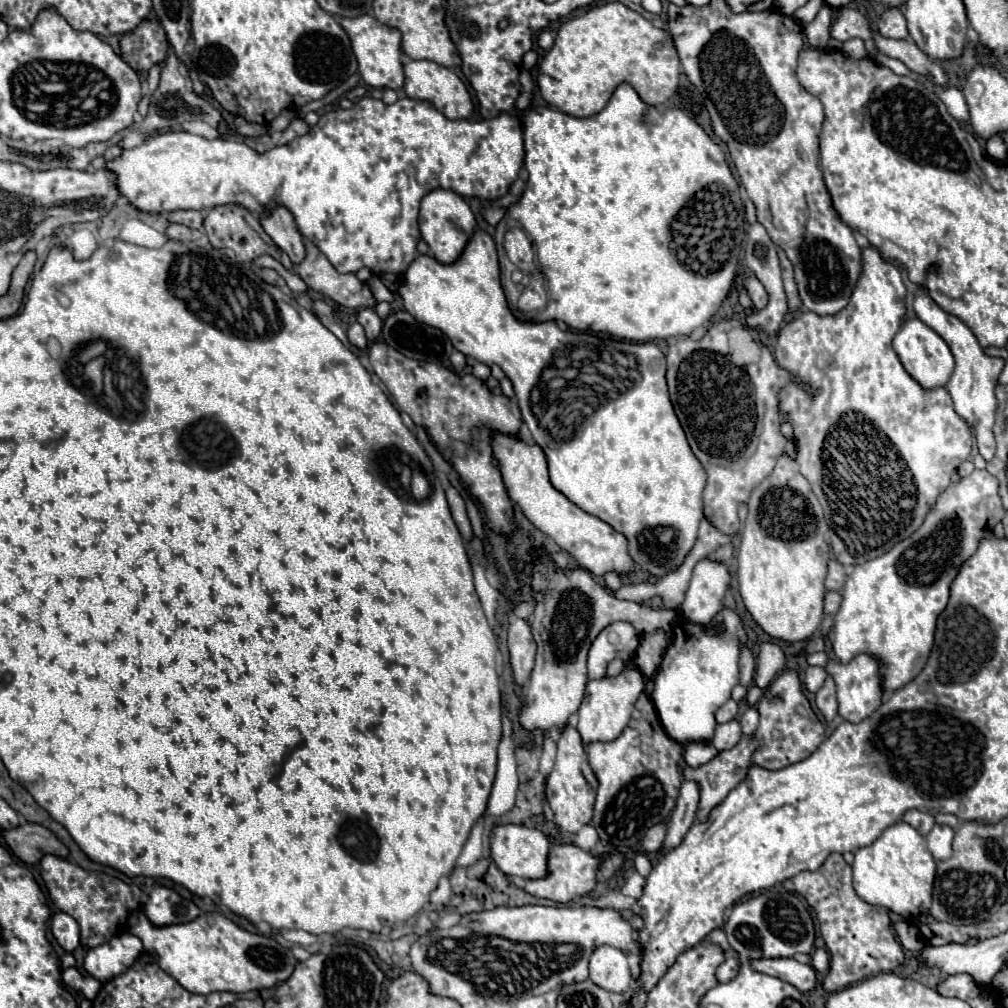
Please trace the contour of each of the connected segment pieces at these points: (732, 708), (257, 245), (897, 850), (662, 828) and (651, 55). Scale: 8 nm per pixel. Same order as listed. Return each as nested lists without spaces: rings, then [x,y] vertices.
[[[729,700],[717,710],[717,722],[729,722],[735,718],[735,714],[737,714],[737,702]]]
[[[223,204],[223,206],[215,206],[215,208],[207,210],[203,226],[205,226],[205,234],[207,234],[209,242],[215,248],[231,248],[237,254],[239,262],[251,262],[251,260],[255,260],[261,254],[269,254],[275,260],[279,260],[287,270],[295,268],[293,262],[289,260],[289,256],[281,248],[277,248],[273,242],[263,238],[259,218],[253,212],[249,212],[243,206],[239,206],[239,204]]]
[[[895,822],[865,848],[855,852],[853,888],[873,906],[883,906],[913,922],[931,906],[931,892],[935,880],[935,858],[927,848],[927,840],[905,822]]]
[[[659,822],[657,826],[651,826],[643,838],[643,850],[647,854],[651,852],[657,852],[661,846],[663,846],[663,840],[665,840],[665,834],[667,834],[667,824],[665,822]]]
[[[611,2],[605,6],[593,8],[591,12],[579,18],[573,18],[559,28],[553,48],[545,54],[545,58],[539,64],[537,84],[539,84],[541,96],[551,106],[559,108],[565,114],[587,118],[587,116],[599,114],[605,108],[611,94],[621,82],[629,82],[637,90],[639,98],[643,102],[649,102],[649,106],[661,106],[677,92],[677,86],[679,86],[677,74],[681,74],[681,64],[677,72],[677,50],[671,42],[669,32],[655,28],[639,12],[629,10],[621,2]]]

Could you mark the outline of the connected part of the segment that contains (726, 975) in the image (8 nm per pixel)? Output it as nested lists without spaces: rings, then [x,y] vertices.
[[[727,958],[727,960],[717,968],[715,976],[717,976],[719,982],[729,982],[729,980],[737,974],[737,970],[739,970],[739,962],[737,962],[737,958]]]

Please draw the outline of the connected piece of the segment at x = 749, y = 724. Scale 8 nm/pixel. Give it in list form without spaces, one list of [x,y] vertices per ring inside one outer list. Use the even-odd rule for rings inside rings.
[[[749,708],[743,716],[741,716],[741,728],[743,728],[743,734],[745,736],[753,736],[755,730],[759,726],[759,712],[755,708]]]

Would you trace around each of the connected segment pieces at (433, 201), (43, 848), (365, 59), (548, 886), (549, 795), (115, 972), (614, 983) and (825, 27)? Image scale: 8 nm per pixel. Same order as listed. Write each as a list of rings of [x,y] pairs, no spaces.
[[[437,188],[437,190],[431,190],[429,194],[425,194],[423,200],[421,200],[419,228],[421,228],[423,240],[429,244],[433,256],[439,262],[449,264],[449,262],[457,260],[457,256],[463,252],[469,236],[473,234],[473,230],[475,230],[475,216],[473,216],[471,208],[465,204],[465,200],[459,194],[455,194],[453,190]]]
[[[33,822],[21,824],[13,830],[3,830],[3,838],[13,854],[27,864],[39,864],[45,854],[53,854],[59,858],[65,858],[69,854],[69,850],[57,840],[51,830]]]
[[[363,14],[357,18],[341,18],[341,28],[349,34],[353,52],[359,62],[359,74],[363,82],[371,88],[393,88],[403,86],[403,64],[401,64],[401,32],[381,24],[375,16]]]
[[[575,844],[553,846],[549,852],[549,874],[541,880],[527,880],[523,888],[537,898],[549,898],[553,902],[571,902],[575,896],[589,894],[597,886],[597,870],[603,860],[603,856],[587,852]]]
[[[567,724],[557,742],[557,758],[555,758],[553,772],[547,778],[547,790],[545,790],[545,798],[553,810],[553,822],[569,834],[577,834],[581,826],[591,822],[593,802],[595,802],[595,794],[597,794],[597,776],[593,774],[593,770],[587,762],[587,754],[585,754],[583,746],[585,744],[583,744],[577,728]]]
[[[125,932],[113,936],[109,942],[95,946],[87,952],[83,968],[87,970],[89,976],[97,978],[99,982],[107,982],[125,972],[135,962],[141,948],[143,944],[135,934]]]
[[[599,946],[589,958],[589,978],[609,992],[627,992],[631,970],[625,954],[613,946]]]
[[[825,4],[825,6],[821,6],[821,10],[817,12],[815,20],[805,26],[807,42],[809,42],[813,48],[825,48],[827,42],[829,42],[829,26],[831,26],[831,8]]]

